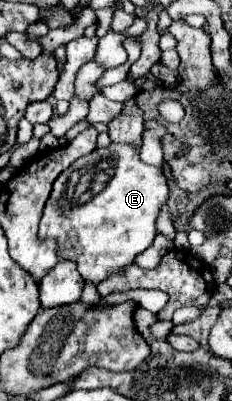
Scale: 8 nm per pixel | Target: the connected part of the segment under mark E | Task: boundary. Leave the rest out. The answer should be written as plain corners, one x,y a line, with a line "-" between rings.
110,144
108,148
98,148
98,150
90,152
90,154
84,156
84,158
78,158
68,170
64,170
64,172
58,176
58,180
54,182
54,190
52,190
46,206
44,206
44,212
42,212
38,238
40,238
40,240
48,240
48,238
56,240
56,244
58,244
58,250
56,250
56,252
58,252
58,258
60,258
60,260
76,262
78,272
82,274
84,282
100,284
100,282
106,280
110,274
120,274
120,272
124,272
124,268
130,266
130,264
134,264
136,256
142,254
142,252
152,244
152,240
154,240
154,236
156,236
156,226
154,226
154,222
156,222
156,216
158,216
160,206
162,206
166,200
168,200
168,180
166,180
164,172
162,172
160,168
156,168
156,166
148,166
148,164
140,162
140,158
138,158
138,148
128,146
128,144

